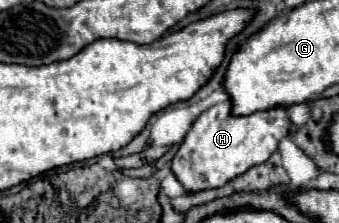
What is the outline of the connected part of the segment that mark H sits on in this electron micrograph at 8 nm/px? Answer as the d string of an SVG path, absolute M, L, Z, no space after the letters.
M231 100L219 102L201 112L193 122L189 134L173 158L173 174L187 192L221 188L235 176L241 176L249 168L263 164L277 150L281 138L289 134L289 128L289 106L275 106L265 112L235 116Z

